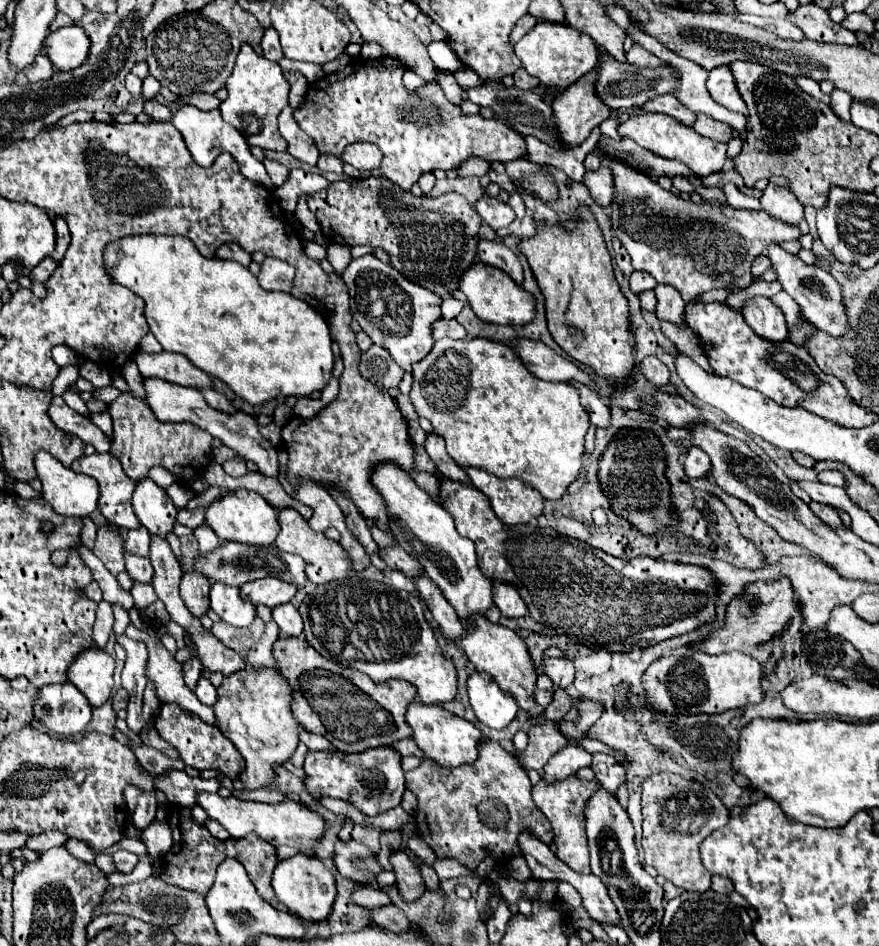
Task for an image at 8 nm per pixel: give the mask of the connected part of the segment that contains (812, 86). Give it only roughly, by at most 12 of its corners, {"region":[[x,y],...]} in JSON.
{"region":[[796,77],[802,87],[812,97],[831,105],[829,96],[820,91],[820,85],[810,77]]}

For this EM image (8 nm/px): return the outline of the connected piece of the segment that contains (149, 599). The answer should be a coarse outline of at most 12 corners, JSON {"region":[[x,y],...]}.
{"region":[[134,581],[134,607],[144,611],[156,601],[152,585]]}

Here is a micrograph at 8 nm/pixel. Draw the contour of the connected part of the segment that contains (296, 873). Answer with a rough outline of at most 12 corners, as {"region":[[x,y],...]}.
{"region":[[316,855],[278,863],[272,887],[304,921],[324,921],[336,881]]}

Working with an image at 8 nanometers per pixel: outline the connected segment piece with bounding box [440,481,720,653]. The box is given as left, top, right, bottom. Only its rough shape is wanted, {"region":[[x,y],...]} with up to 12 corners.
{"region":[[440,483],[484,575],[536,623],[628,653],[716,619],[704,567],[506,527]]}

